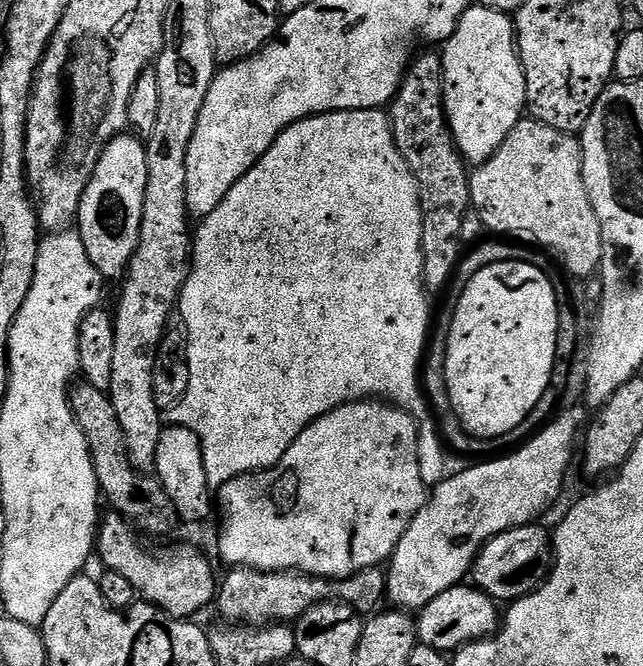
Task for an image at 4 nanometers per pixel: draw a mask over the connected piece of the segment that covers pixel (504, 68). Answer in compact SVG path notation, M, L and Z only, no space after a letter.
M469 6L457 20L452 37L444 41L440 61L444 116L461 156L469 165L479 166L506 142L510 130L518 126L526 112L526 74L516 50L513 17L498 10Z

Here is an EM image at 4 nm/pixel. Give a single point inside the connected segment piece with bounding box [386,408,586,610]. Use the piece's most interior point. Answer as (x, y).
(462, 512)

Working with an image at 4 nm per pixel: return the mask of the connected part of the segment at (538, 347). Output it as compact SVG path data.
M517 260L498 262L494 266L486 266L486 270L478 270L478 274L474 274L474 278L470 278L470 282L464 287L462 294L455 297L454 303L456 303L456 309L453 310L452 316L450 315L448 349L446 350L446 386L450 394L452 409L462 422L464 431L469 432L478 440L498 440L500 437L510 434L518 426L522 426L522 422L526 422L530 410L534 410L534 406L538 406L538 398L542 398L542 394L546 394L552 381L552 371L556 361L556 343L558 342L558 302L554 294L552 276L545 269L526 262Z

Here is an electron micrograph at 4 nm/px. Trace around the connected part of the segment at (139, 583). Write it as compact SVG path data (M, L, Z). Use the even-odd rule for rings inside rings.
M112 514L103 521L102 527L98 532L98 556L104 559L103 567L110 572L122 574L122 578L127 578L130 586L134 586L141 601L156 605L160 611L168 616L173 616L175 620L187 620L196 618L196 615L204 607L211 605L216 599L218 591L218 575L212 569L212 564L196 548L164 548L158 552L151 552L148 548L140 545L141 537L135 531L128 530L123 536L120 533L120 524L122 520L119 515Z

